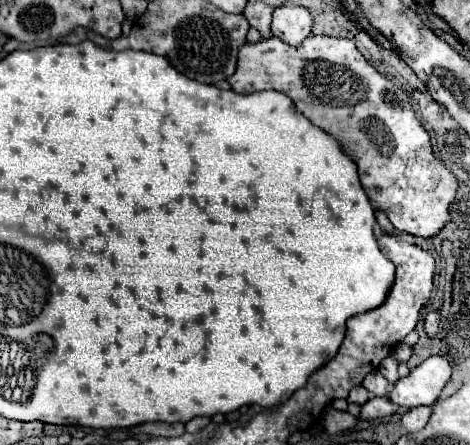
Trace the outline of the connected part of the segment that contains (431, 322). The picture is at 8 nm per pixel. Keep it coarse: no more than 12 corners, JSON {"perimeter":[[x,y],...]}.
{"perimeter":[[432,309],[424,319],[424,331],[428,337],[436,335],[440,311]]}

